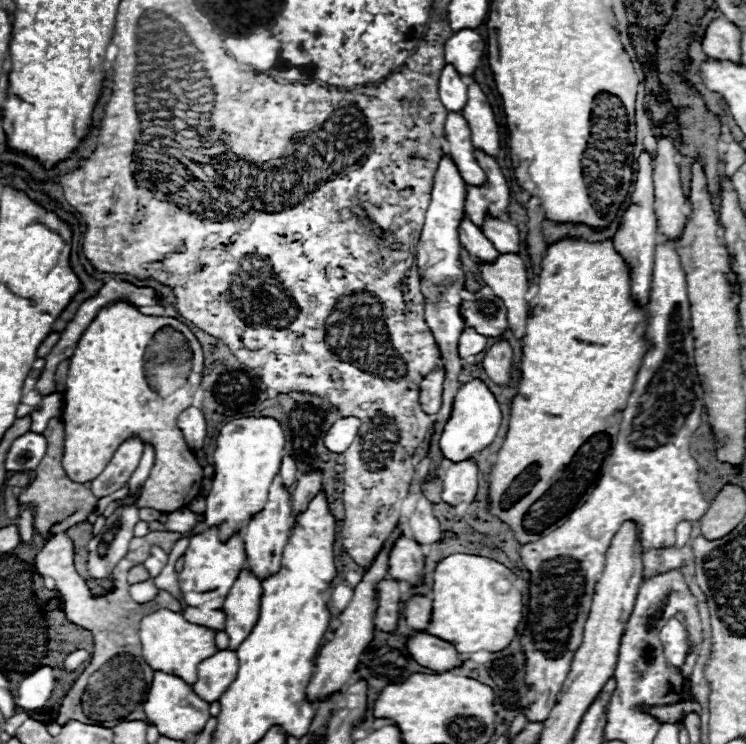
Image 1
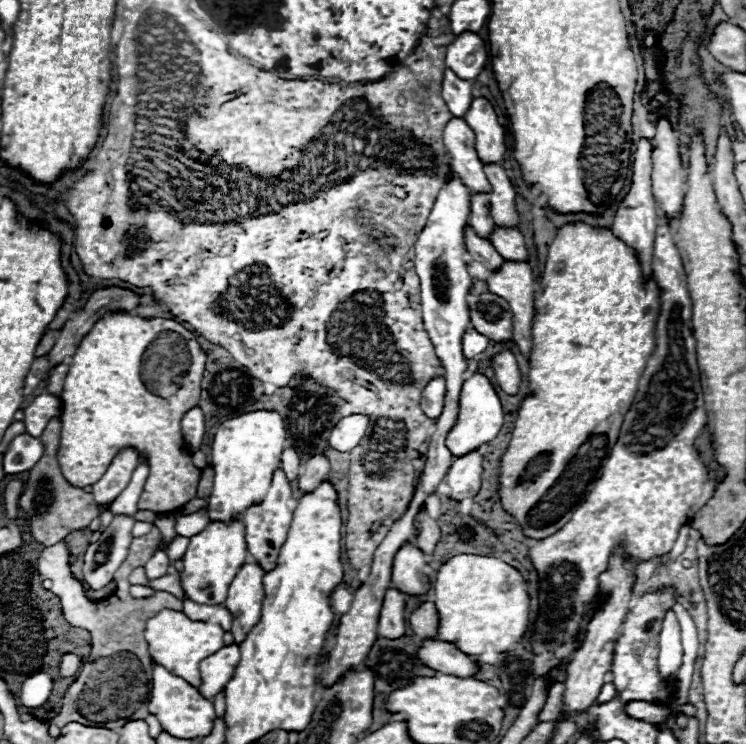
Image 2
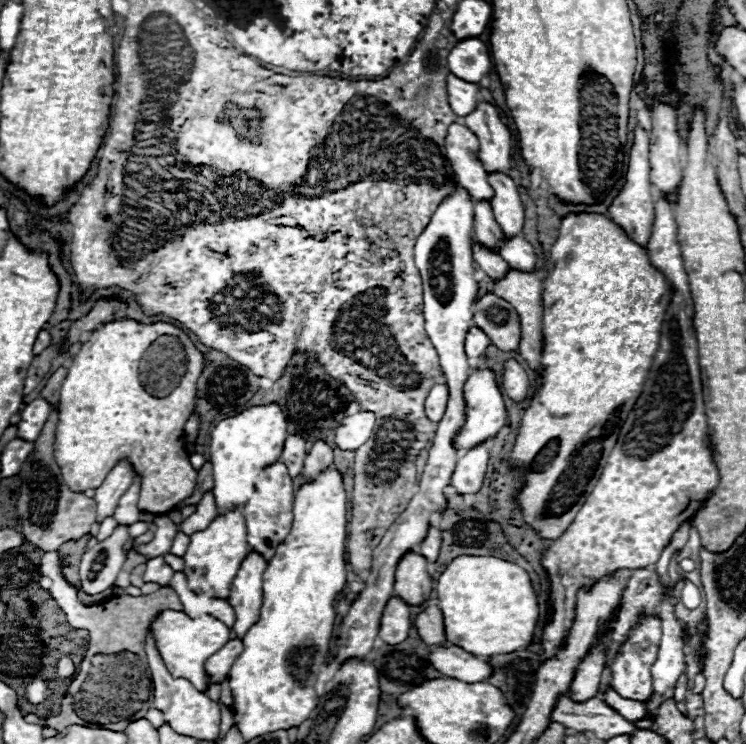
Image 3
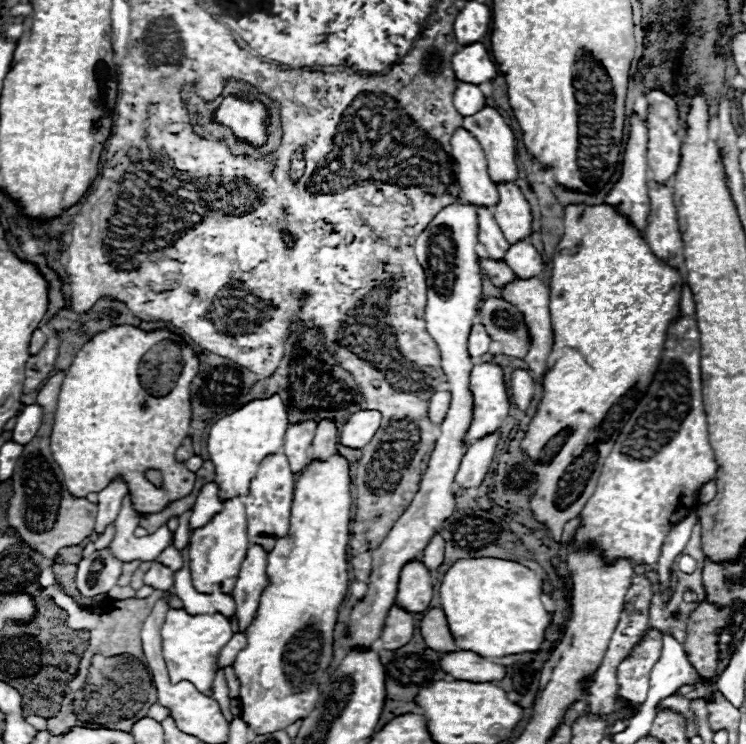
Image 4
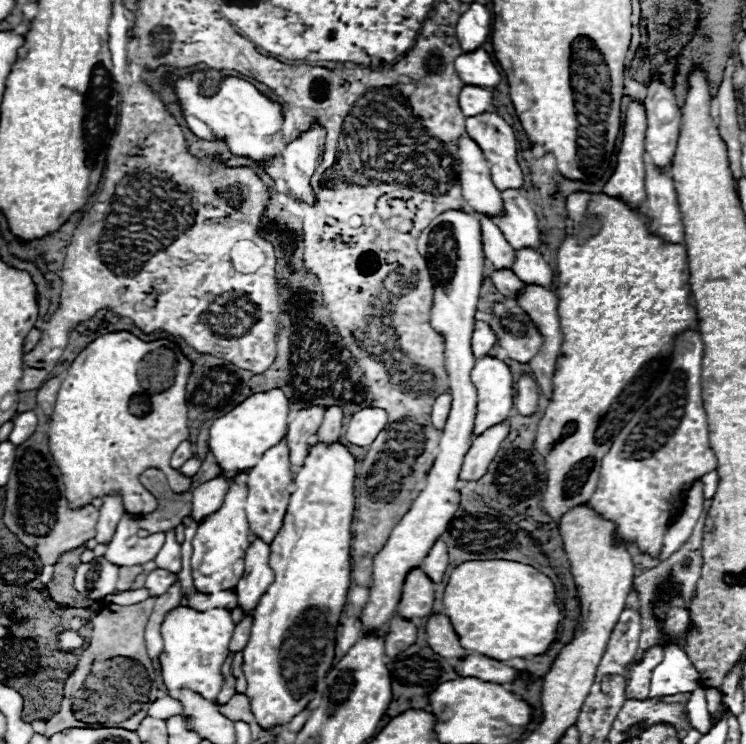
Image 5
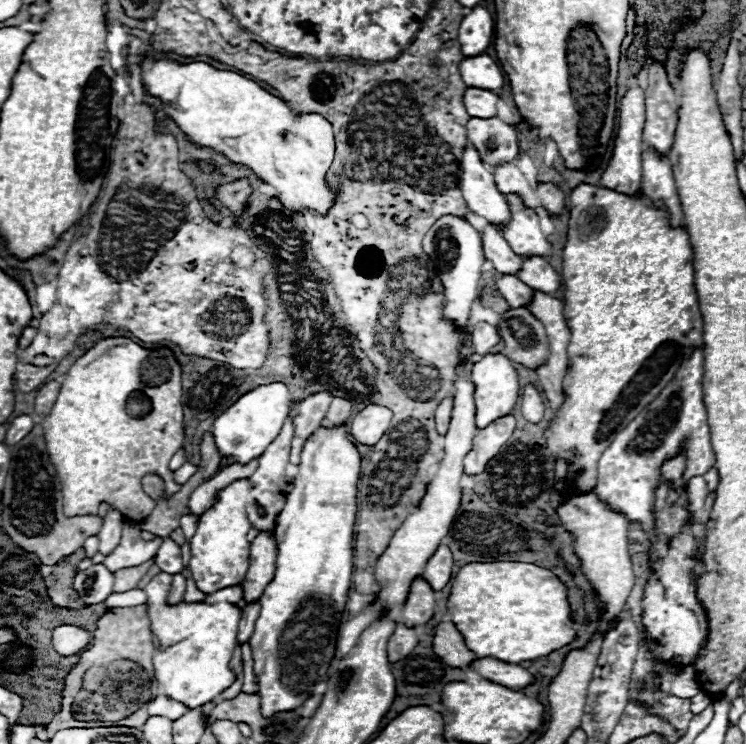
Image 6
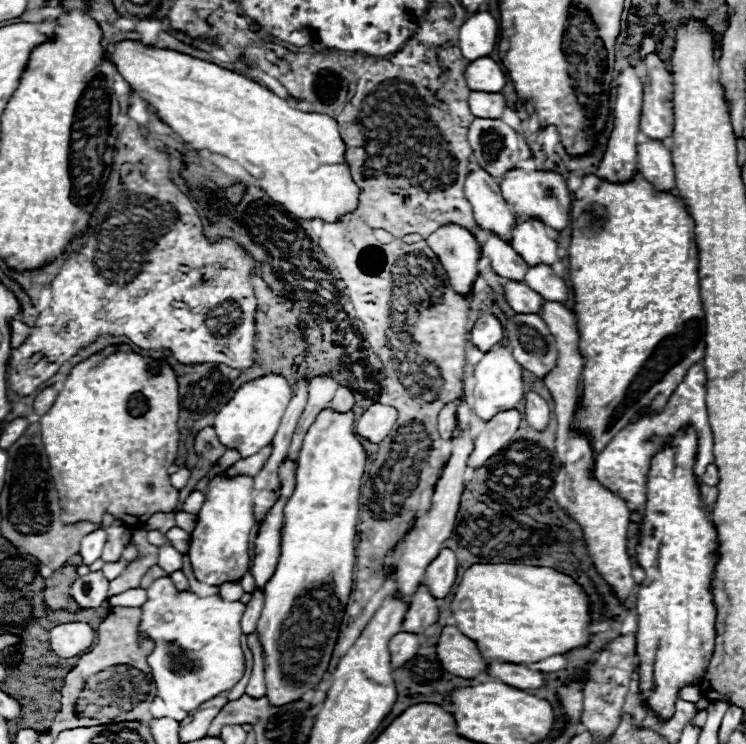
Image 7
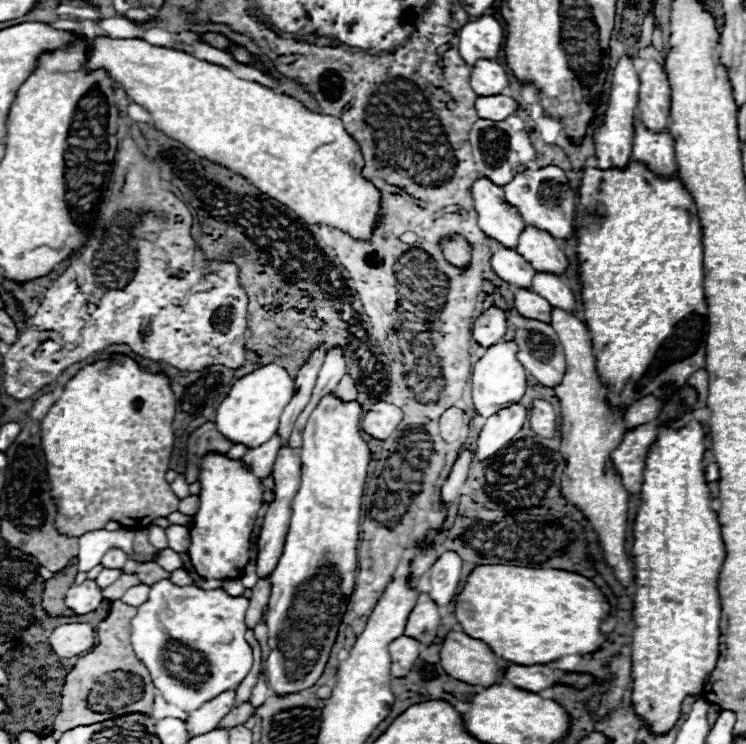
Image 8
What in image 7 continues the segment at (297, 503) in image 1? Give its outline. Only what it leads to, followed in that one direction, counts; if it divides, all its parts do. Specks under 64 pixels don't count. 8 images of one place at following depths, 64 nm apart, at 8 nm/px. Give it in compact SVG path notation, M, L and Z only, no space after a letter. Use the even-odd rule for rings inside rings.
M346 384L338 386L338 390L336 390L334 398L332 398L332 406L334 406L334 410L338 410L338 412L350 410L350 408L354 406L354 392L352 392Z

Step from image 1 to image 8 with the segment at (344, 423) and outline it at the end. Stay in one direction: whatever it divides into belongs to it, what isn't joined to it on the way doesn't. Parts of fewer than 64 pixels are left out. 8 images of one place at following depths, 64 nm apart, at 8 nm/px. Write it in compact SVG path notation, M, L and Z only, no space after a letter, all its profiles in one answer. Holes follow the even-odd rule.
M376 402L362 418L362 430L376 440L386 440L402 420L402 410L388 402Z

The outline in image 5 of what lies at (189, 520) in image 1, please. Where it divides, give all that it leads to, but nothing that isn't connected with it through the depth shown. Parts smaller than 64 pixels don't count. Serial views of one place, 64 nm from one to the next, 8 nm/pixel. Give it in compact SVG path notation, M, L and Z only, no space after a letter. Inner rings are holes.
M216 476L204 484L200 484L192 494L192 518L196 522L202 522L208 514L216 512L220 506L222 506L222 500L224 500L224 494L228 490L230 482L226 482L226 476Z

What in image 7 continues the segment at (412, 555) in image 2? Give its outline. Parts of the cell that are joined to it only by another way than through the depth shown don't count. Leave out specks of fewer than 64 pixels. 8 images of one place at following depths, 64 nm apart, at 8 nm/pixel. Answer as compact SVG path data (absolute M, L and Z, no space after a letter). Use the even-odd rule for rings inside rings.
M420 588L410 602L410 610L404 616L404 632L414 632L414 634L424 634L428 626L438 622L438 606L436 606L436 598Z

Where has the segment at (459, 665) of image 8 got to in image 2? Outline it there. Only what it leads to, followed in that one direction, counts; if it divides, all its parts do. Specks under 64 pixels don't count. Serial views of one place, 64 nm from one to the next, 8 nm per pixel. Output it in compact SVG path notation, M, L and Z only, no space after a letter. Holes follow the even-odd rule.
M424 602L420 608L416 608L408 618L414 634L418 634L422 640L436 640L438 634L438 610L432 602Z

